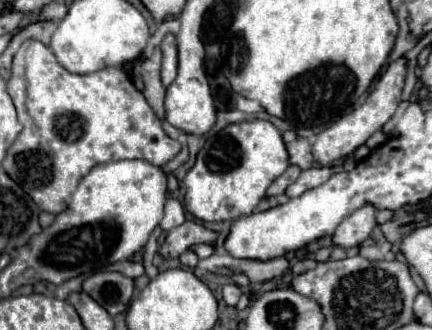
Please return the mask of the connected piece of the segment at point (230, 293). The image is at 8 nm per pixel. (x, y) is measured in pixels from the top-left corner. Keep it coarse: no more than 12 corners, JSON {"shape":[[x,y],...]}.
{"shape":[[237,284],[223,288],[223,300],[229,306],[235,306],[241,296],[241,288]]}

